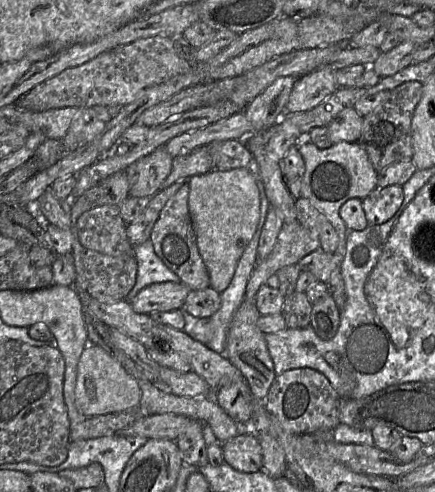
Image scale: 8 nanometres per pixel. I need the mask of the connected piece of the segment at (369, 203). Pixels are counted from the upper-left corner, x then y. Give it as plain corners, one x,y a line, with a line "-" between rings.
401,185
376,187
362,199
362,206
368,224
382,224
391,219
400,209
404,200

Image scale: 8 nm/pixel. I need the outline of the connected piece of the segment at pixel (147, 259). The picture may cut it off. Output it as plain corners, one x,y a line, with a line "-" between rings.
149,239
135,246
134,256
137,260
137,276
134,287
125,297
127,301
130,302
140,290
150,284
166,281
181,282
178,275
155,253

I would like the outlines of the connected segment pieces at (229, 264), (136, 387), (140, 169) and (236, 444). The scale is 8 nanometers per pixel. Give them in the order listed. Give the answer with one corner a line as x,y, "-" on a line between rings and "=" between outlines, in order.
255,162
253,168
212,169
205,174
194,175
188,179
190,186
188,206
198,249
209,272
210,286
219,293
222,293
231,283
237,264
257,229
261,207
257,180
=
88,344
79,359
75,387
75,405
85,417
119,413
139,406
140,383
104,349
=
164,146
132,163
125,171
129,182
128,195
152,197
162,188
171,172
173,157
=
253,431
242,432
221,444
224,462
232,468
245,473
261,471
262,448

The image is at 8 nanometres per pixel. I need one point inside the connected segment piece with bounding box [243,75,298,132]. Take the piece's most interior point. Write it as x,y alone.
266,109

